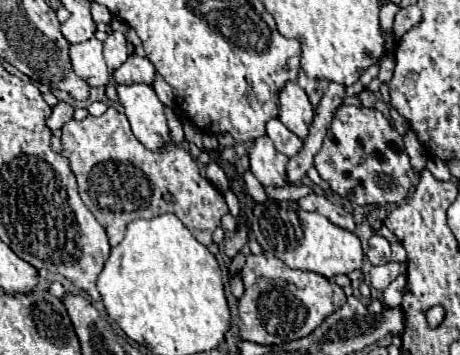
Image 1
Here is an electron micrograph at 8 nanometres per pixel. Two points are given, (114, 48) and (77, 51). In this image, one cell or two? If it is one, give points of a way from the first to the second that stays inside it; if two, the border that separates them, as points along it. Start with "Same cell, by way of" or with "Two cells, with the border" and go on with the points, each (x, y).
Two cells, with the border (104, 43), (103, 56), (106, 60), (106, 65), (108, 66), (108, 69), (110, 70), (111, 74)

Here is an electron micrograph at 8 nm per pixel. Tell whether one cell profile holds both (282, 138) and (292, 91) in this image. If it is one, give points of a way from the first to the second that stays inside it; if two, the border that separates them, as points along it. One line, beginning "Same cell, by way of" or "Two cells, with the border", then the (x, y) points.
Two cells, with the border (278, 119), (289, 130), (291, 130), (293, 134), (296, 134), (299, 138), (303, 139)

